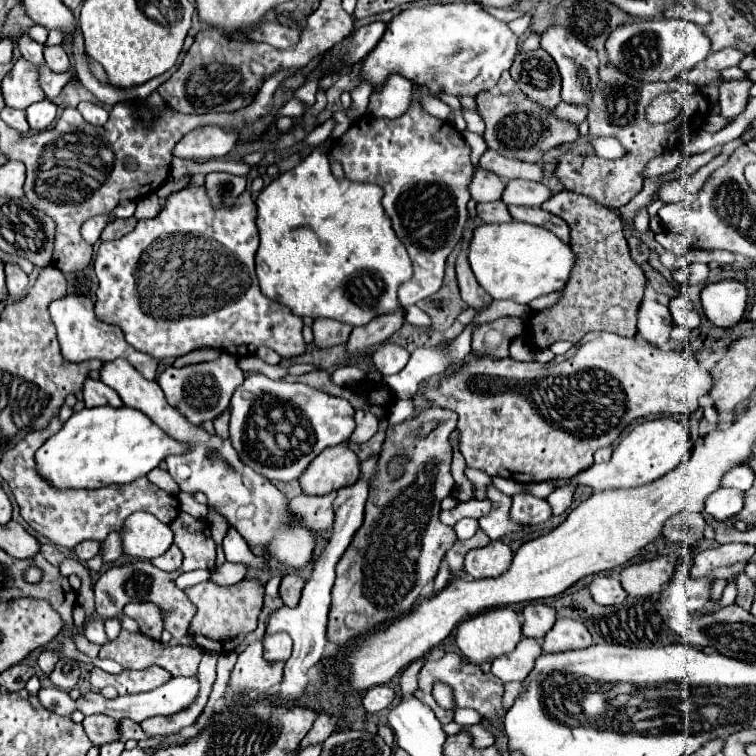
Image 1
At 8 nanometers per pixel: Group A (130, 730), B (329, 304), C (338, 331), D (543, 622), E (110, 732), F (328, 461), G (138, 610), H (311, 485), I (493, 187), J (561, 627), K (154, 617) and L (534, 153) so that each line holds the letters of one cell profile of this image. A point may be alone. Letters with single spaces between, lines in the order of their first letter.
A
B
C
D
E
F H
G K
I
J
L

